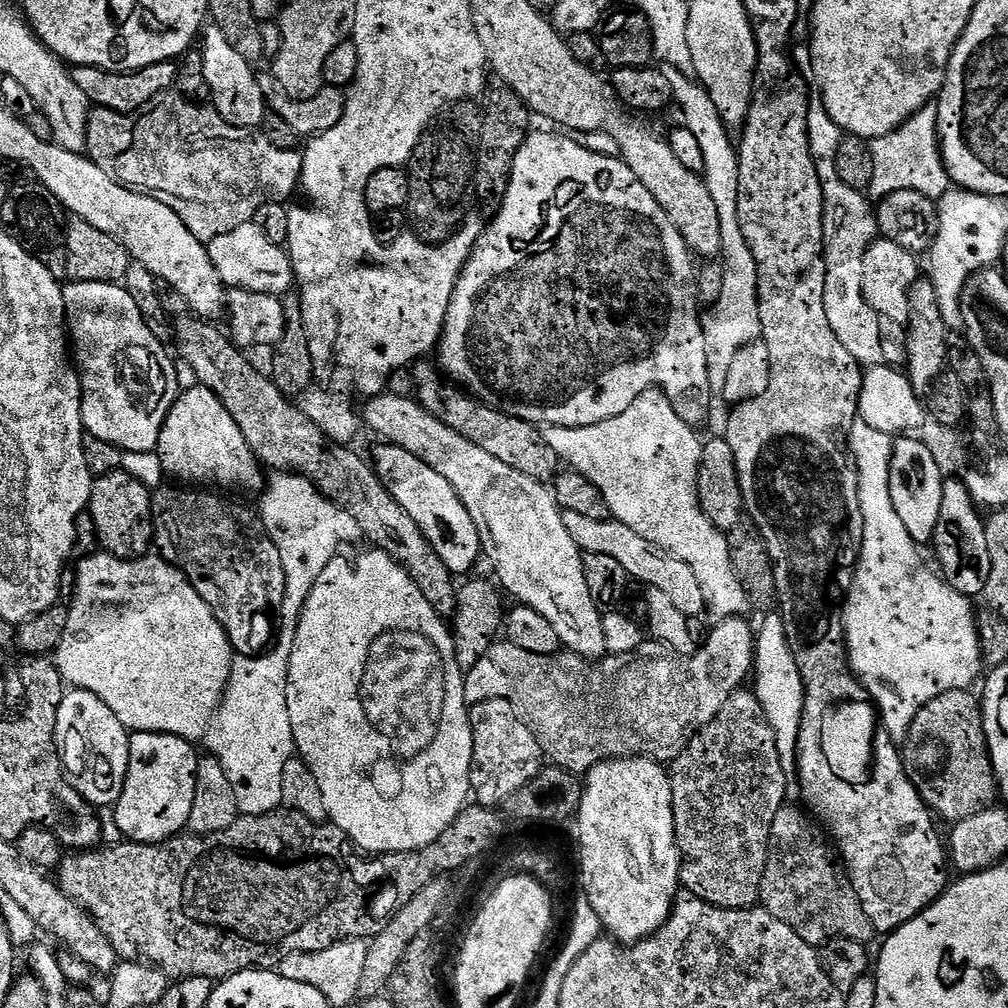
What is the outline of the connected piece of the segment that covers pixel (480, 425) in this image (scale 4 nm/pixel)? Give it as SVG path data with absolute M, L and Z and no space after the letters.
M428 362L417 363L414 368L416 371L414 396L421 408L425 408L431 416L450 426L450 430L454 430L462 438L474 442L474 446L482 446L482 450L498 458L498 462L506 462L509 470L523 479L543 482L548 479L551 481L557 475L556 452L544 441L544 436L540 433L543 431L537 425L507 416L505 412L499 412L491 404L484 403L483 399L476 397L475 400L474 397L464 393L467 391L451 383L444 384L445 377L435 367L432 369L430 365L424 363Z

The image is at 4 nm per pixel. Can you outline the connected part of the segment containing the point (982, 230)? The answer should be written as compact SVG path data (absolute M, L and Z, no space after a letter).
M949 194L936 202L936 240L926 254L926 272L941 324L948 330L963 327L960 308L962 287L973 273L997 263L1006 242L1006 226L997 208L990 205L993 203L977 201L970 202Z

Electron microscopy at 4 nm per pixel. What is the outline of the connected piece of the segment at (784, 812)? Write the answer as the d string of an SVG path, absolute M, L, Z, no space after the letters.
M791 806L778 810L770 826L768 857L759 903L767 912L774 914L778 922L786 922L786 926L790 926L790 930L794 930L802 942L813 946L823 946L831 940L865 942L873 939L872 924L866 918L856 893L846 883L838 864L836 869L820 837L821 829L815 826L807 811L799 812Z

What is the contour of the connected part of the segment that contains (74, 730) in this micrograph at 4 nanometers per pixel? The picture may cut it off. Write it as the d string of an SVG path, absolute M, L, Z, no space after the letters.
M81 688L65 691L62 702L58 706L56 746L68 783L86 803L92 805L93 809L111 809L115 805L116 799L122 794L128 773L128 763L130 762L129 735L129 729L124 728L122 722L118 722L114 710L110 710L110 706L106 706L100 698Z

